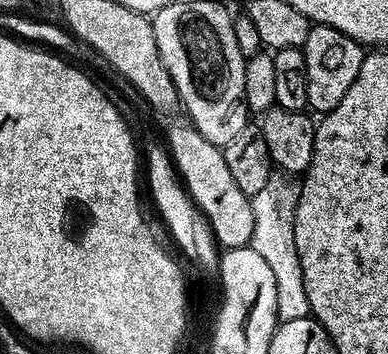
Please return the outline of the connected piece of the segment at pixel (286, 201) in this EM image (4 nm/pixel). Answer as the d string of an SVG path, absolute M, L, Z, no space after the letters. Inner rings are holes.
M271 173L267 183L250 200L252 205L252 237L250 247L268 261L272 277L276 277L276 309L281 322L296 321L310 315L308 293L304 293L304 273L300 265L300 253L296 253L296 205L298 204L297 182L293 183L286 173Z

